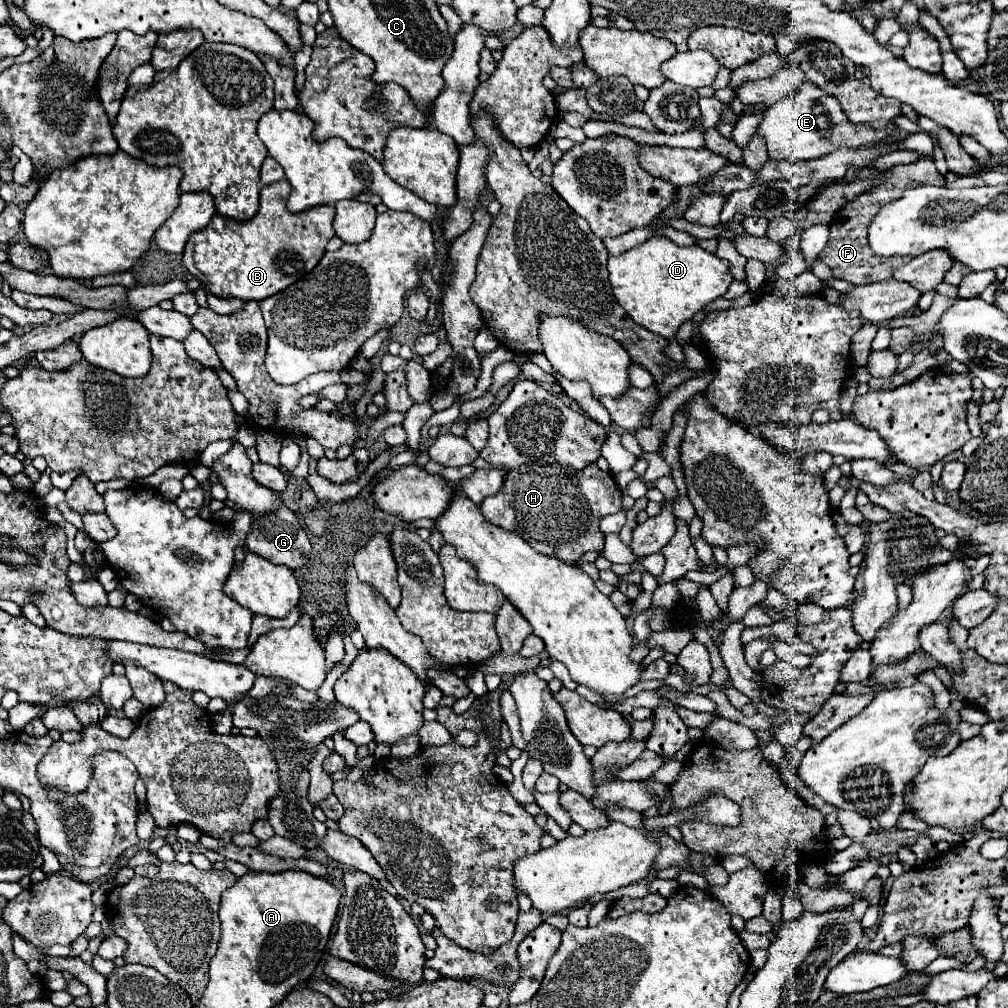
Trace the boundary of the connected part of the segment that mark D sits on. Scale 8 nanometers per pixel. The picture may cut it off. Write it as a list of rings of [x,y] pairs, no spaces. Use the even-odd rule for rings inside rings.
[[[651,237],[619,257],[609,257],[609,281],[617,303],[627,311],[627,315],[647,331],[669,339],[665,354],[682,363],[684,352],[675,340],[677,329],[705,305],[721,297],[731,285],[733,275],[725,261],[699,245],[679,247],[669,239]]]

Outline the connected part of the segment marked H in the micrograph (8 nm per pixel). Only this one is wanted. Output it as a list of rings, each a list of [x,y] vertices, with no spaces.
[[[557,463],[545,465],[545,467],[521,465],[507,471],[499,493],[493,497],[487,497],[481,503],[481,513],[489,523],[523,537],[535,551],[543,555],[559,557],[565,563],[575,563],[583,553],[603,549],[605,535],[599,529],[599,521],[605,515],[621,511],[621,497],[623,493],[619,485],[615,483],[611,471],[601,471],[595,463],[589,463],[581,471],[567,465],[557,465]]]

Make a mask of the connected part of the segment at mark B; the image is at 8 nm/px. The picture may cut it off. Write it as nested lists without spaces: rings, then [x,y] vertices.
[[[279,181],[261,189],[261,207],[249,221],[231,221],[215,215],[211,223],[195,231],[183,253],[187,271],[201,281],[205,291],[229,299],[263,301],[307,275],[323,257],[327,241],[335,235],[335,205],[319,205],[301,213],[289,213],[285,201],[289,183]]]

